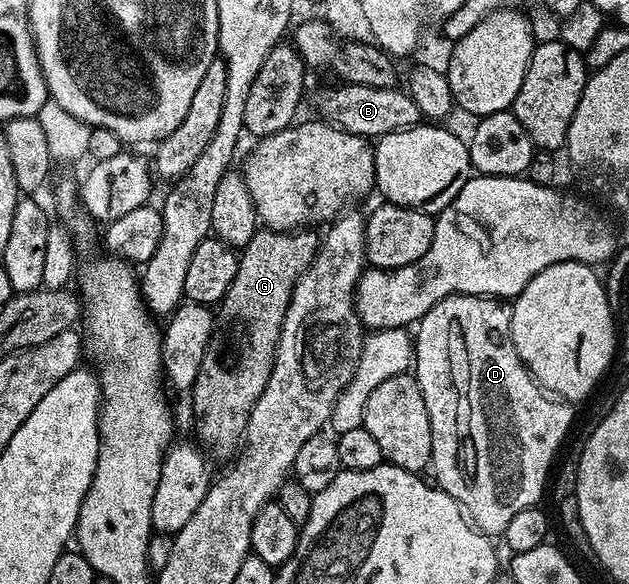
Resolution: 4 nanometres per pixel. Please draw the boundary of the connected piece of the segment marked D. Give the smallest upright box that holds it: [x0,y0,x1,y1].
[413,293,576,535]

